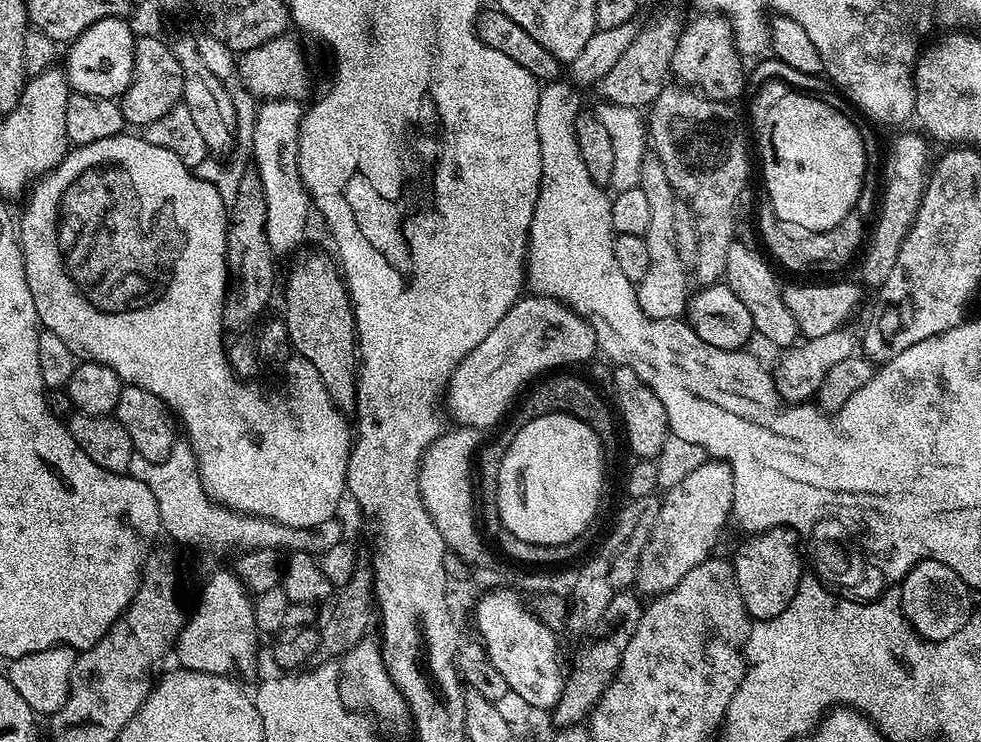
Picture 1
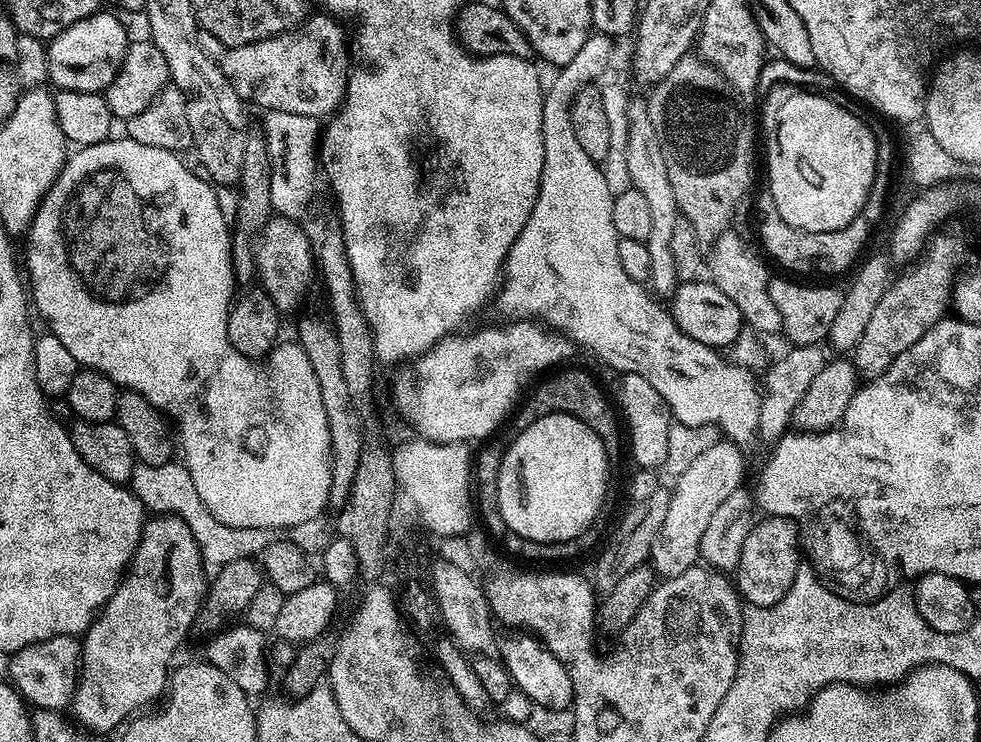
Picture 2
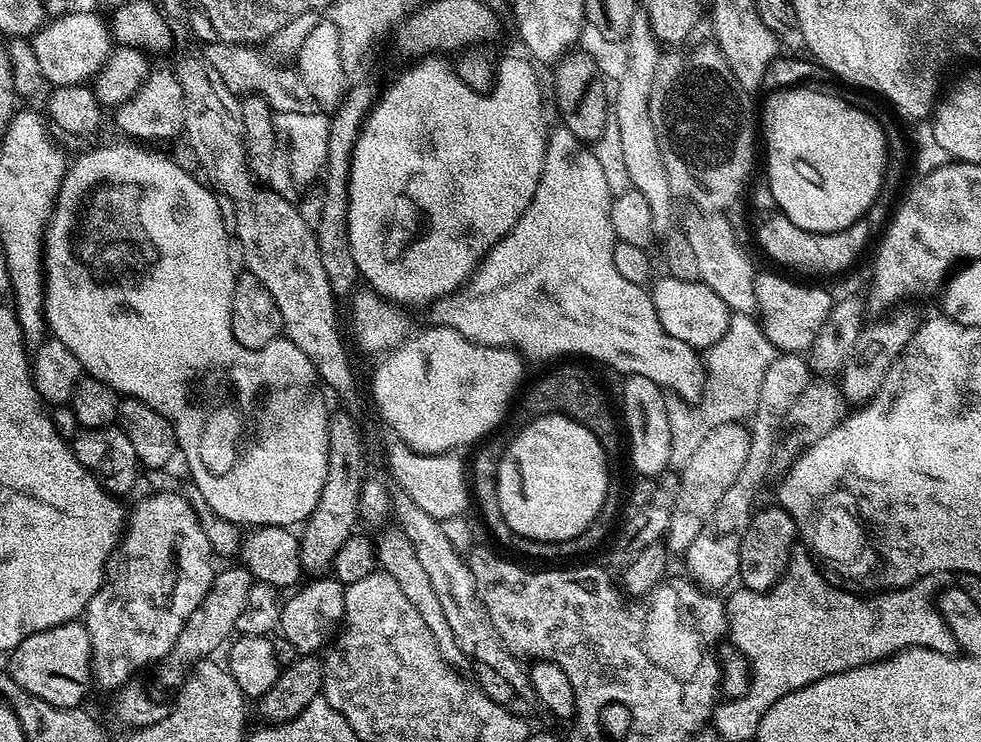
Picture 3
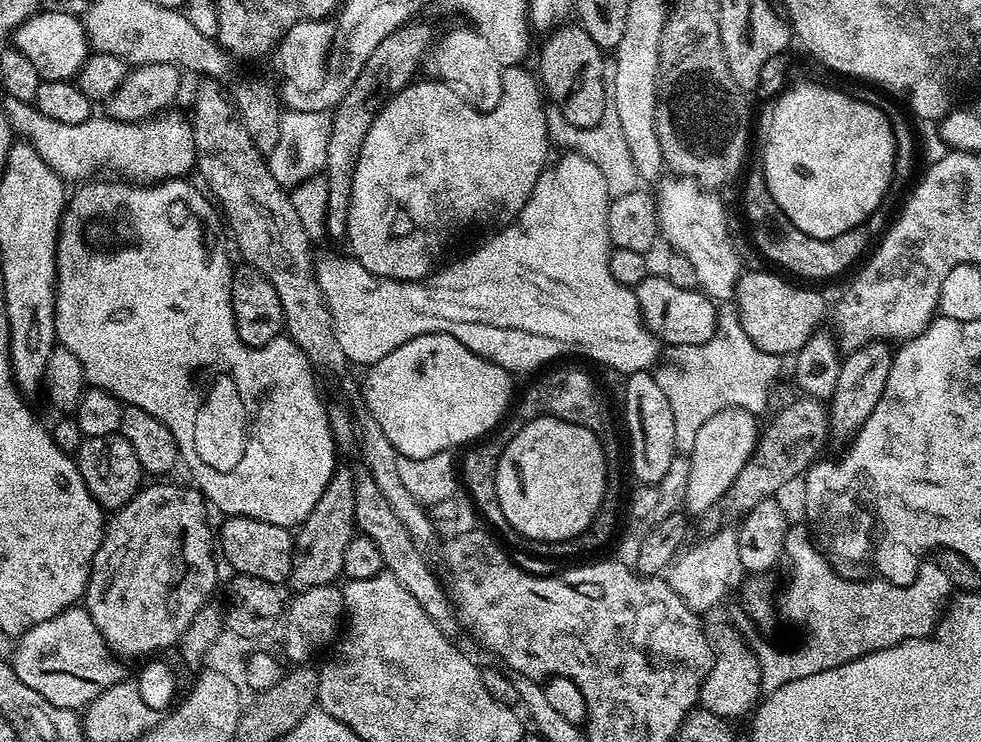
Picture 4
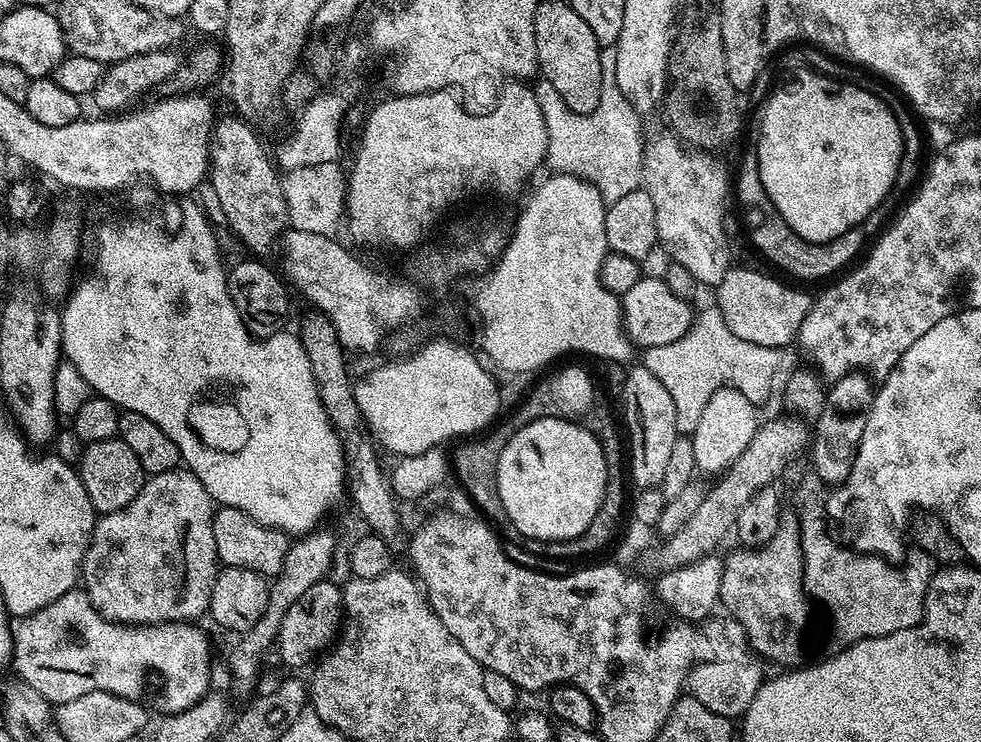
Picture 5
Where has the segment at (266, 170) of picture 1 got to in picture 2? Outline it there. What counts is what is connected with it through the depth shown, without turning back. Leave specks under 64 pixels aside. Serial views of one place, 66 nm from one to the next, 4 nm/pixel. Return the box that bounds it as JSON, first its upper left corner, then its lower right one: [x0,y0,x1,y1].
[262,111,322,221]

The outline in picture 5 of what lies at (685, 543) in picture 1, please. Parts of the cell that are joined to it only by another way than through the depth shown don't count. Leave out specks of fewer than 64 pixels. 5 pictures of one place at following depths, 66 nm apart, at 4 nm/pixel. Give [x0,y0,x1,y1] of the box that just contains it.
[690,387,762,474]

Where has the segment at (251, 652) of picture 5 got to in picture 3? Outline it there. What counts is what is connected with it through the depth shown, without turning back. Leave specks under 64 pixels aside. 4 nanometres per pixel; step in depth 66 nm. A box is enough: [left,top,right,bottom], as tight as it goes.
[300,410,366,577]

